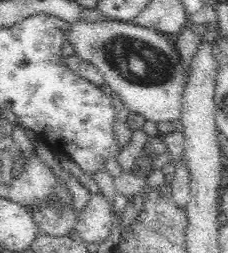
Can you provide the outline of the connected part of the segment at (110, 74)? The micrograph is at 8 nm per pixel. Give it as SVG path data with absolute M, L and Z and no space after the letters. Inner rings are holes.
M77 20L71 22L66 27L66 42L73 46L73 51L83 61L94 65L103 76L104 83L116 93L122 102L127 106L130 113L136 113L146 120L171 121L172 123L180 119L182 112L182 95L187 71L181 65L181 57L174 46L174 39L169 35L162 34L157 30L152 30L131 22L123 20Z

